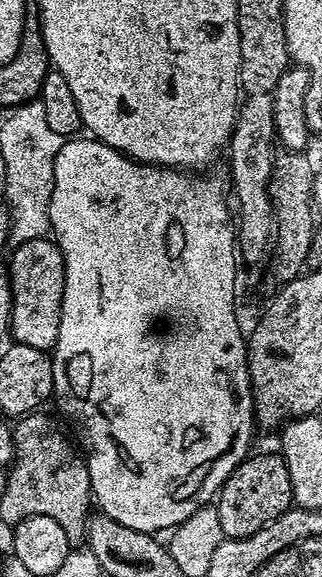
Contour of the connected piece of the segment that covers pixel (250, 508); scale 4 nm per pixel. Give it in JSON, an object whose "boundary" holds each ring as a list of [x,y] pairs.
{"boundary":[[[276,451],[261,452],[258,456],[253,454],[245,459],[229,475],[215,500],[219,526],[223,526],[223,534],[231,540],[242,540],[245,536],[255,534],[288,512],[292,504],[291,474],[287,474],[285,459]]]}

